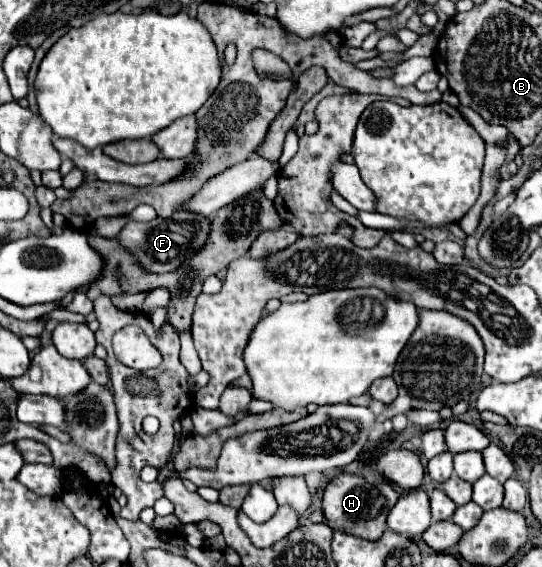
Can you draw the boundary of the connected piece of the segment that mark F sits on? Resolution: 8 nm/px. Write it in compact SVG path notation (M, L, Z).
M176 211L172 217L162 219L156 217L150 223L138 223L130 221L118 235L120 243L130 249L138 261L152 273L170 273L174 269L180 269L194 253L202 251L202 245L206 245L206 235L210 235L210 219L202 217L200 213L192 211Z

